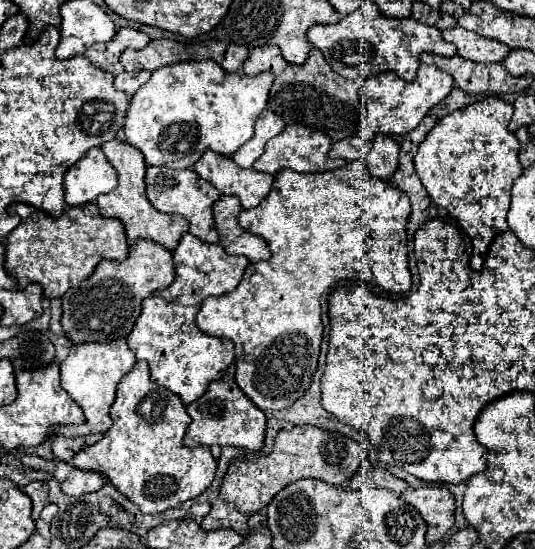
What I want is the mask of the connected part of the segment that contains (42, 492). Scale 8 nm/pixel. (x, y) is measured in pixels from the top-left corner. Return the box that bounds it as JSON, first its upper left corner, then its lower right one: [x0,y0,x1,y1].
[24,482,50,520]

